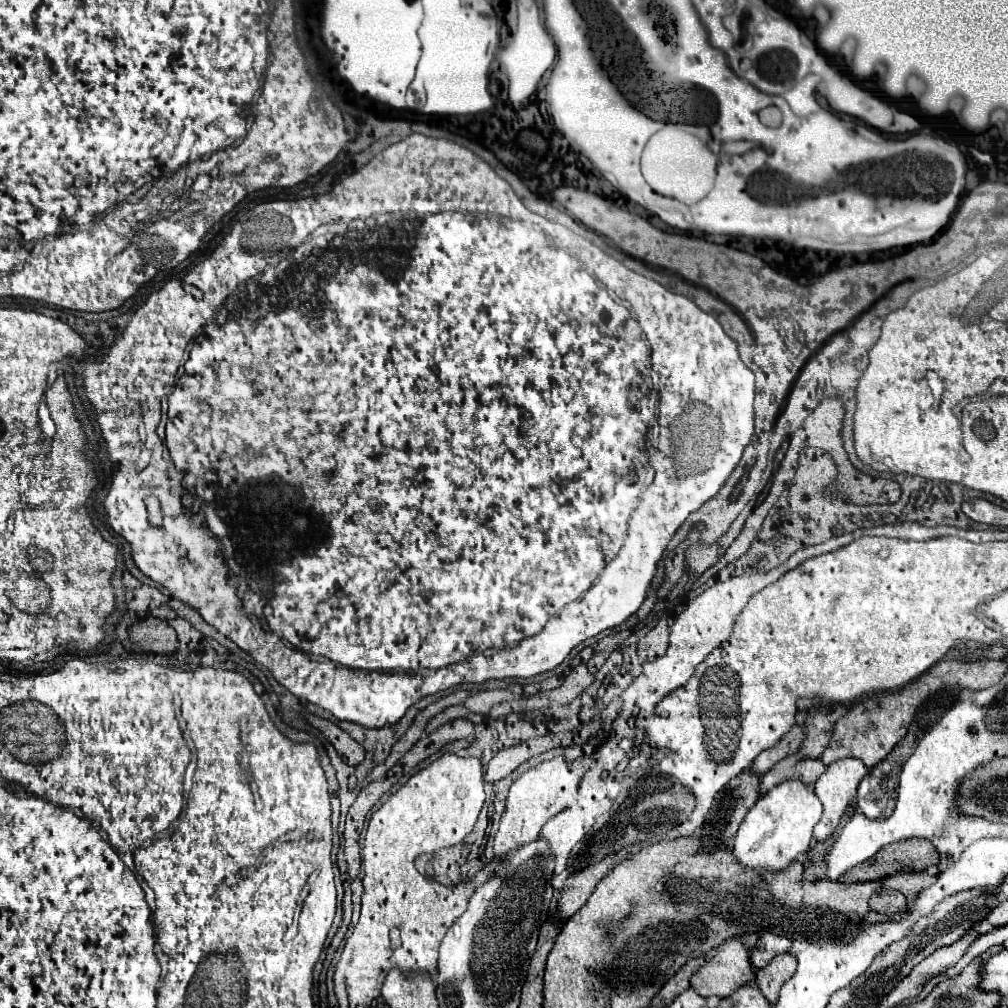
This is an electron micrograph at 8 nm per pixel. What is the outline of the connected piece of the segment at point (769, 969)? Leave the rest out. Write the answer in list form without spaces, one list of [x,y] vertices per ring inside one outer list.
[[[792,953],[776,955],[764,969],[756,971],[756,985],[760,987],[762,995],[774,1005],[778,1001],[778,991],[794,975],[796,971],[796,957]]]

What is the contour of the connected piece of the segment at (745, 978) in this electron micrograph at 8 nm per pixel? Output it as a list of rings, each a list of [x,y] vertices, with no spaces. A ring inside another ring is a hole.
[[[730,939],[730,941],[724,941],[716,953],[708,955],[706,963],[692,975],[690,979],[690,985],[694,987],[694,991],[702,997],[710,997],[710,995],[716,995],[716,997],[728,997],[730,993],[734,993],[738,987],[742,985],[748,985],[754,977],[754,971],[750,967],[750,957],[748,957],[748,949],[738,941],[738,939]]]

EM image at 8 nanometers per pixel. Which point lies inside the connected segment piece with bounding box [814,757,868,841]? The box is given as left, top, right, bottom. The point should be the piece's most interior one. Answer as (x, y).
(837, 787)

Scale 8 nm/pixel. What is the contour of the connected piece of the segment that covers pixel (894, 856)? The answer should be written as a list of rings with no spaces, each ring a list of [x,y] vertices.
[[[904,839],[884,847],[870,859],[868,863],[860,863],[858,867],[846,871],[840,881],[856,883],[856,881],[878,881],[886,875],[898,871],[924,871],[928,865],[938,863],[938,853],[934,845],[926,839]]]

